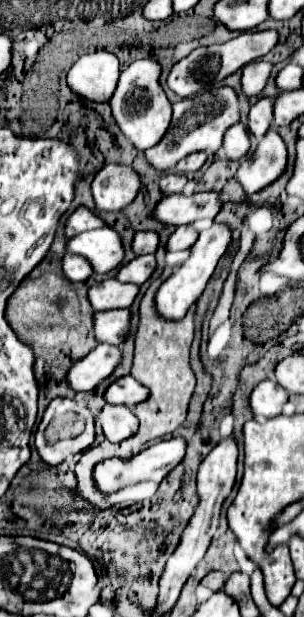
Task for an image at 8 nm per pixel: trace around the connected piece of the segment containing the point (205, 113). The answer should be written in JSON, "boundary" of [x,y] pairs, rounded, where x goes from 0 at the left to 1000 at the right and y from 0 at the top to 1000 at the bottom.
{"boundary":[[[691,139],[664,152],[605,159],[572,169],[566,201],[559,201],[546,220],[507,240],[474,243],[474,256],[493,269],[507,269],[520,276],[559,276],[632,246],[658,246],[658,243],[711,246],[730,237],[737,214],[776,198],[783,198],[783,159],[776,159],[770,146]]]}

